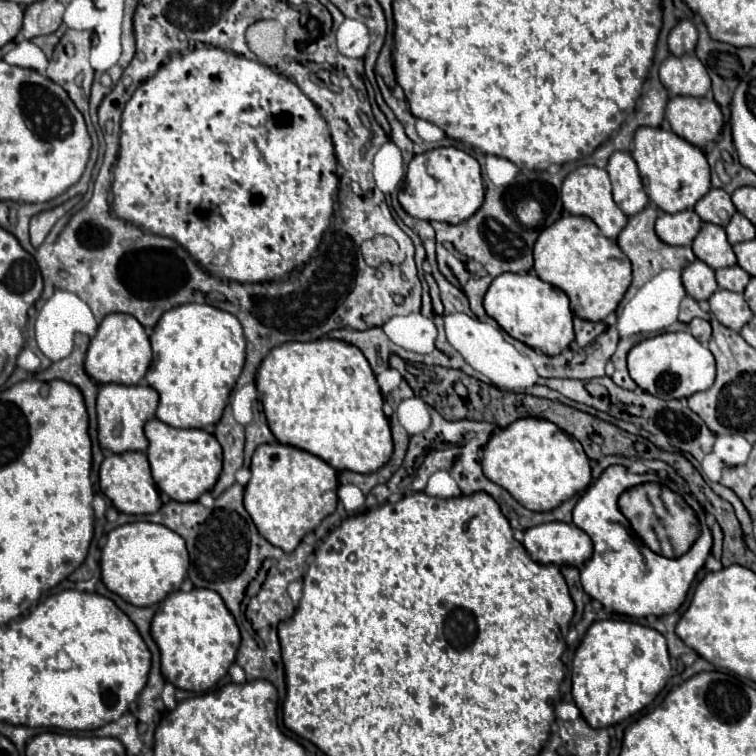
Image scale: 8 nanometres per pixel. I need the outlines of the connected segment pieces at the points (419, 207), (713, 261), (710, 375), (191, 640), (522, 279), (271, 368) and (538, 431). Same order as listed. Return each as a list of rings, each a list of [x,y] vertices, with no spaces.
[[[438,147],[414,155],[414,159],[408,163],[406,183],[398,193],[398,201],[404,211],[416,219],[458,225],[472,217],[484,201],[480,163],[456,147]]]
[[[704,223],[704,227],[700,229],[692,243],[692,249],[694,255],[712,269],[732,267],[736,263],[736,255],[726,239],[724,227],[714,223]]]
[[[676,331],[638,341],[628,353],[628,371],[640,389],[658,399],[670,401],[706,391],[714,383],[716,361],[710,349],[694,339],[690,331]]]
[[[212,589],[174,591],[160,605],[152,619],[152,637],[162,653],[162,673],[166,681],[186,691],[206,691],[226,675],[234,663],[240,631],[224,605],[222,597]]]
[[[502,273],[498,275],[486,297],[484,297],[486,313],[498,321],[498,325],[514,339],[526,343],[532,349],[538,349],[546,355],[558,355],[568,349],[574,341],[574,325],[570,301],[562,289],[542,281],[534,273]]]
[[[316,339],[316,341],[290,341],[290,343],[284,343],[284,345],[278,345],[274,347],[262,361],[260,369],[258,369],[258,379],[256,379],[256,389],[258,389],[258,395],[260,395],[260,401],[264,405],[264,415],[268,419],[268,427],[270,431],[274,433],[274,437],[284,443],[284,445],[292,445],[292,447],[298,447],[298,449],[304,449],[320,459],[324,459],[328,465],[332,465],[334,469],[338,471],[356,471],[356,473],[372,473],[376,469],[380,469],[392,455],[392,437],[390,437],[390,425],[388,425],[388,419],[386,415],[382,413],[382,403],[384,403],[384,397],[380,393],[380,387],[376,383],[376,377],[366,361],[366,357],[362,355],[362,351],[346,341],[340,341],[340,339]]]
[[[536,417],[518,419],[494,433],[483,448],[481,465],[490,481],[504,487],[530,511],[556,509],[562,501],[584,491],[592,481],[590,461],[582,445],[552,421]]]

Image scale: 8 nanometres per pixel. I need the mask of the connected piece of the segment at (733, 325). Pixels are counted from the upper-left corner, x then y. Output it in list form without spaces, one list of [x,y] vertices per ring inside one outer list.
[[[718,289],[710,299],[710,311],[714,313],[714,317],[726,325],[728,329],[740,331],[752,317],[752,311],[748,307],[748,303],[744,301],[744,297],[740,293],[734,291],[726,291],[726,289]]]

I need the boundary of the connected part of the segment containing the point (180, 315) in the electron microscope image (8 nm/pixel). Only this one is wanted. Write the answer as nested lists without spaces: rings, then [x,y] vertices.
[[[186,303],[166,311],[150,335],[154,359],[146,381],[160,393],[156,417],[170,427],[204,429],[218,423],[242,371],[246,339],[240,321],[214,305]]]

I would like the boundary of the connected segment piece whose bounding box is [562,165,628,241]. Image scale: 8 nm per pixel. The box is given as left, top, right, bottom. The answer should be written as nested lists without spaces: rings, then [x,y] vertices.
[[[582,165],[566,175],[562,185],[562,203],[568,213],[590,217],[610,241],[614,241],[628,223],[628,217],[620,211],[620,207],[612,199],[612,185],[606,169],[600,169],[594,165]]]

